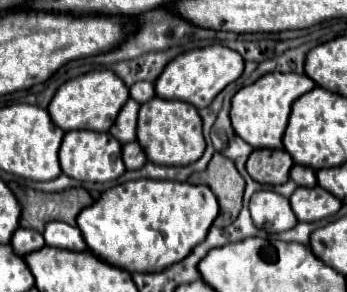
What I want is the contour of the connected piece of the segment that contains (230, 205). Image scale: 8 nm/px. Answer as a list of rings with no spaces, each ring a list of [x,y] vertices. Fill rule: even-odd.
[[[216,152],[206,172],[198,174],[198,182],[206,184],[218,198],[220,214],[214,226],[226,228],[228,224],[232,224],[242,208],[242,192],[244,192],[244,178],[236,170],[234,162]]]

